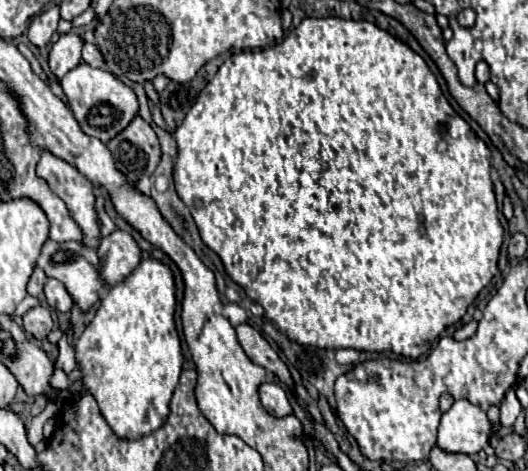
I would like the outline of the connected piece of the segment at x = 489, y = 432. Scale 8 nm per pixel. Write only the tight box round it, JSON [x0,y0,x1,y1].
[437,400,493,454]

